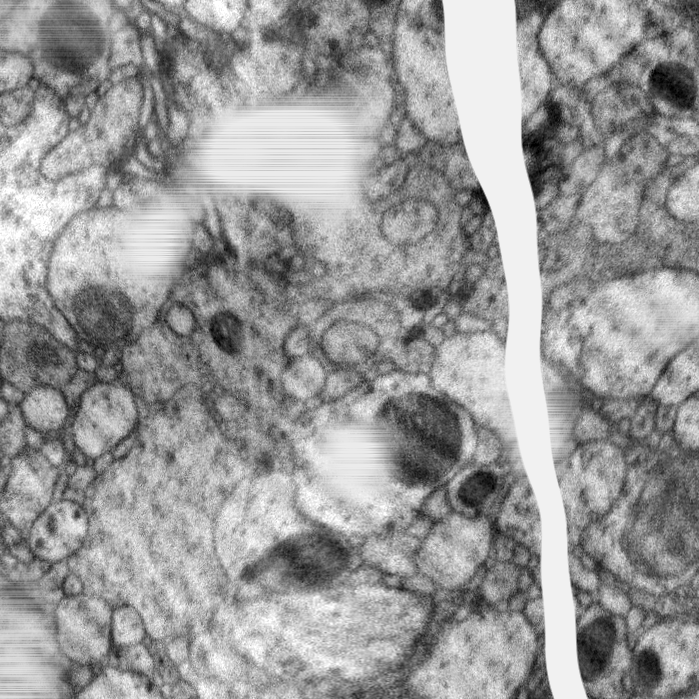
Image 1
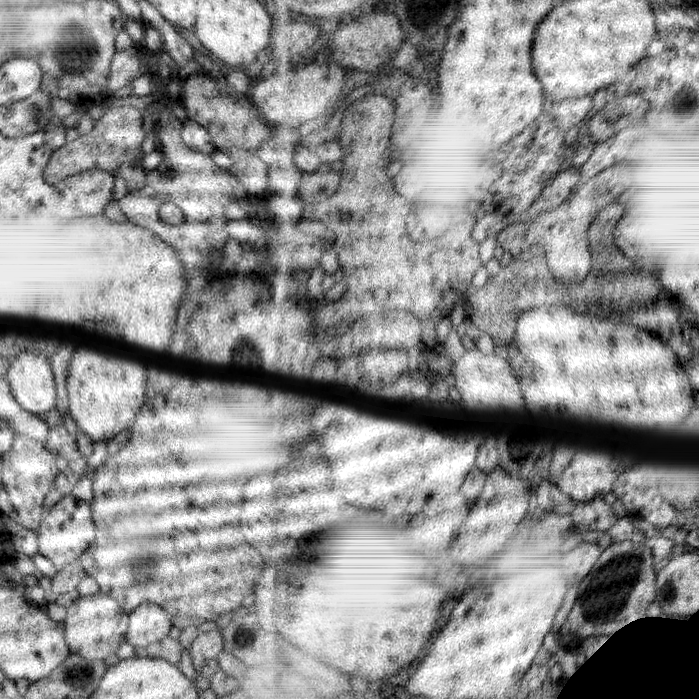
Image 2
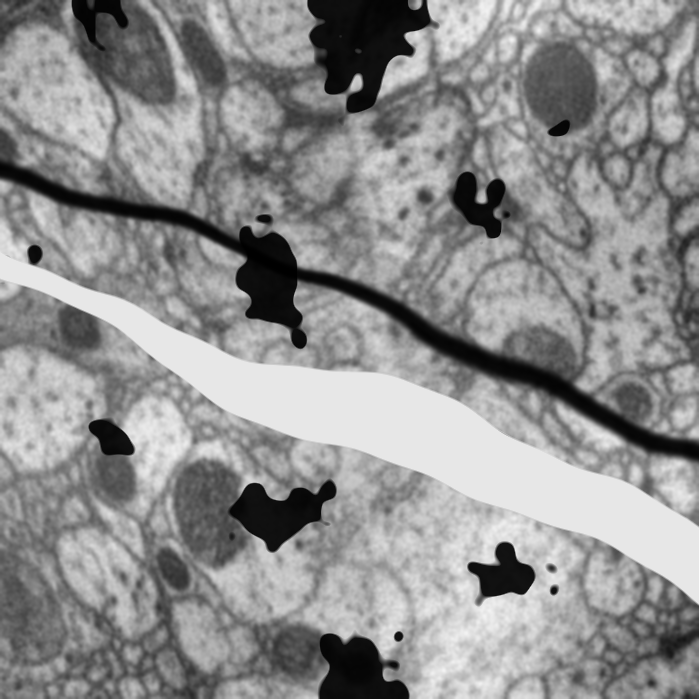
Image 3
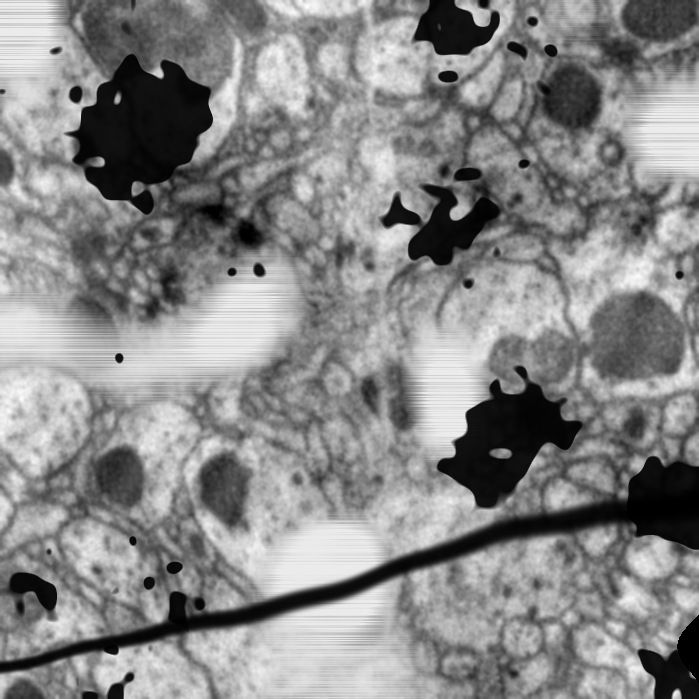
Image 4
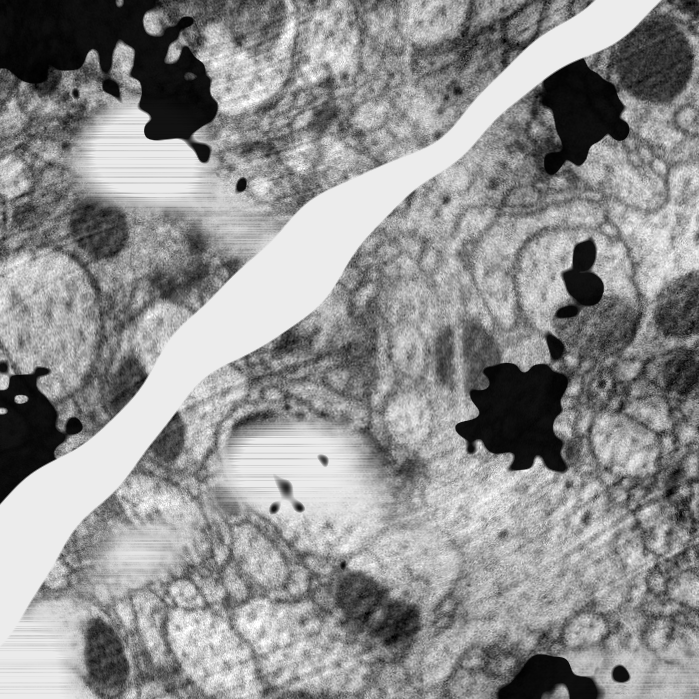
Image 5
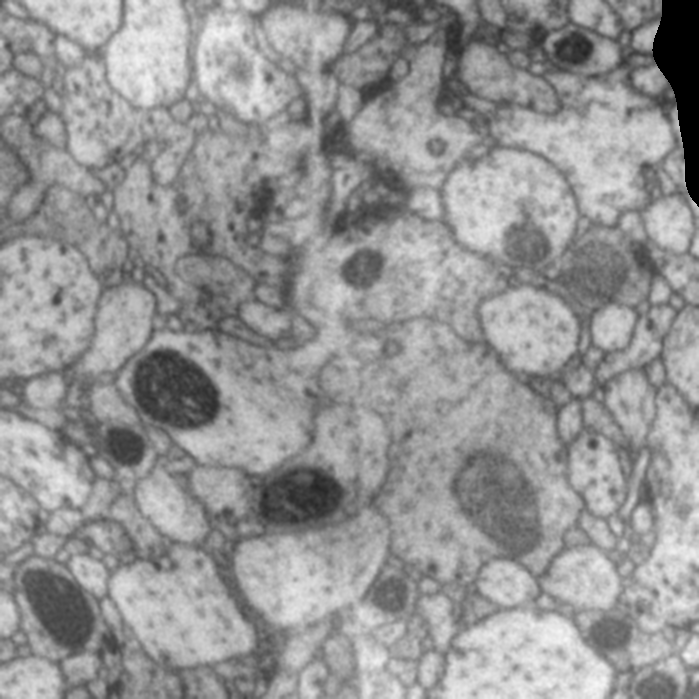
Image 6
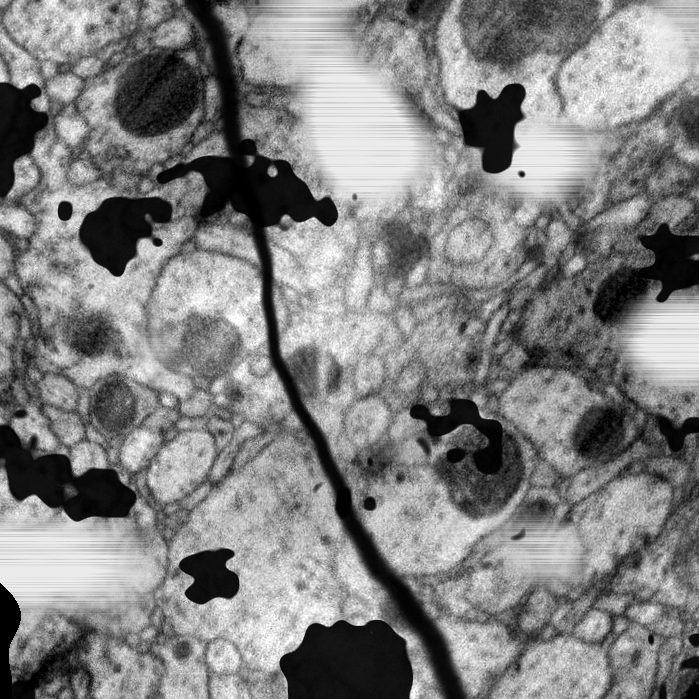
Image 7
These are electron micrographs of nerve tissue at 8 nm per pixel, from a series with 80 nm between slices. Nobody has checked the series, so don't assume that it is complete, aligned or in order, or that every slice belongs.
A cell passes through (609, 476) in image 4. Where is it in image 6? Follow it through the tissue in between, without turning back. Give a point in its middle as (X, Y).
(613, 328)

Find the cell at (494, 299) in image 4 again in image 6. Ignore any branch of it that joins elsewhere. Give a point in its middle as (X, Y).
(514, 206)

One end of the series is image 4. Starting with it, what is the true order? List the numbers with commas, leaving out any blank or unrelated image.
4, 5, 7, 3, 1, 2, 6

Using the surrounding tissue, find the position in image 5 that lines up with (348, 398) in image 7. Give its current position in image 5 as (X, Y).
(430, 388)

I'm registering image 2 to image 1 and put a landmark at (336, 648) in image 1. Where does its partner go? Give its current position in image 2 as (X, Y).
(381, 645)

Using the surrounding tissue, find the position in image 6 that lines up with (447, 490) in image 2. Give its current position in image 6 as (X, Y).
(213, 465)

